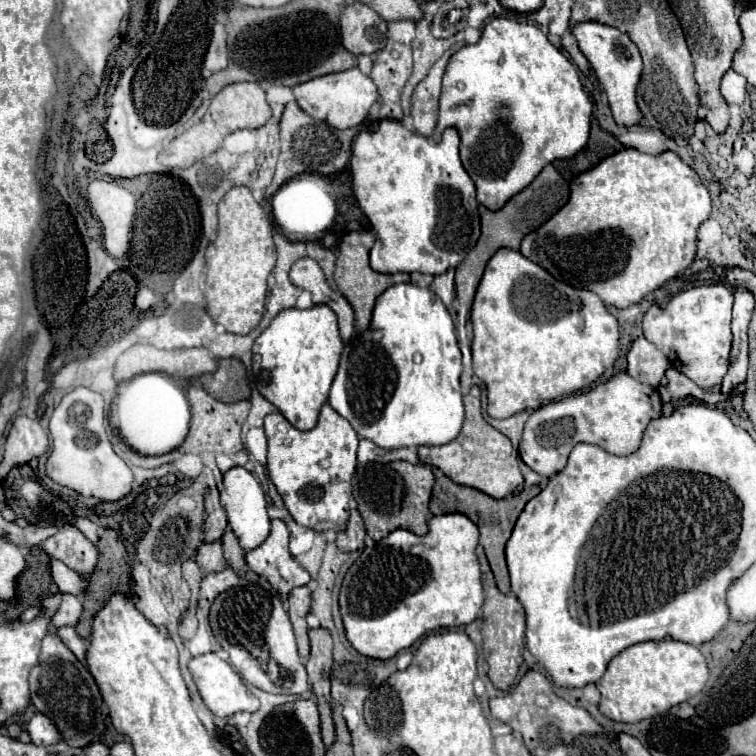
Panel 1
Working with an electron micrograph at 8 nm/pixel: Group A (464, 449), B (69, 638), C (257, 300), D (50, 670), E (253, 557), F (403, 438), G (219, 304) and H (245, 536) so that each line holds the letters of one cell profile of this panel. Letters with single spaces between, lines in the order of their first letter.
A
B
C G
D
E
F
H

